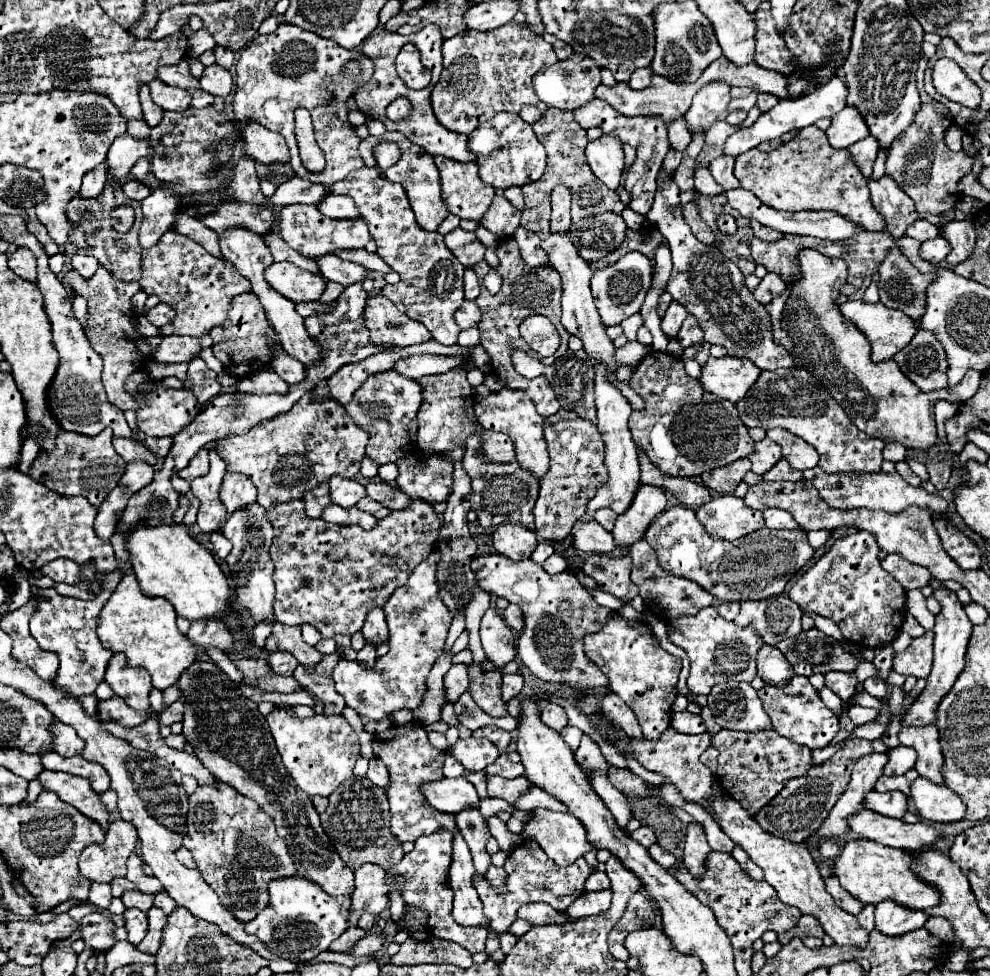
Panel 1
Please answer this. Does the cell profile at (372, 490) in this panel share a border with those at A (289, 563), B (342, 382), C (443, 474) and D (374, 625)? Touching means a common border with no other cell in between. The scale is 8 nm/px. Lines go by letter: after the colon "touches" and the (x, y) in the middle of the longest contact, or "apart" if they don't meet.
A: touches (402, 507)
B: apart
C: touches (402, 491)
D: apart

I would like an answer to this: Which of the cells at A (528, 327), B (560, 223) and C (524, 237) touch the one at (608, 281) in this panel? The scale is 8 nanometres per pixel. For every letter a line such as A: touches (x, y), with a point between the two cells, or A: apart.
A: apart
B: apart
C: apart

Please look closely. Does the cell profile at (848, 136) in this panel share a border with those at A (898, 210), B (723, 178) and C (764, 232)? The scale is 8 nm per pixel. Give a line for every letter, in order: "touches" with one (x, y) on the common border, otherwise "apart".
A: apart
B: apart
C: apart

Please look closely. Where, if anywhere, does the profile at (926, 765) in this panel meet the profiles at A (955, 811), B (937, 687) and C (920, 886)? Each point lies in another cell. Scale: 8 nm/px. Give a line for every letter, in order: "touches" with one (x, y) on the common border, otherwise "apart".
A: touches (930, 779)
B: touches (918, 723)
C: apart

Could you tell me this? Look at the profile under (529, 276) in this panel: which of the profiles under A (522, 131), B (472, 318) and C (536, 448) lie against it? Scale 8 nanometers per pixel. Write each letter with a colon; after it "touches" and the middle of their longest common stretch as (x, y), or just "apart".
A: apart
B: touches (479, 309)
C: touches (529, 399)

